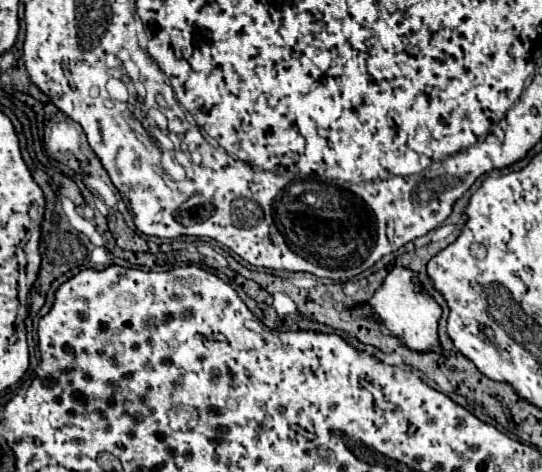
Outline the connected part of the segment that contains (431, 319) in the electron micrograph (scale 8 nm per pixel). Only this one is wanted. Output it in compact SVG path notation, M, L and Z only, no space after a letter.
M405 267L393 269L385 277L385 281L381 283L381 287L373 293L373 297L369 301L365 301L365 303L359 303L357 307L363 307L363 305L369 305L371 307L371 319L375 323L379 323L389 335L397 337L409 351L443 355L439 333L437 333L443 309L423 289L423 285L419 283L419 275L415 271L405 269Z

